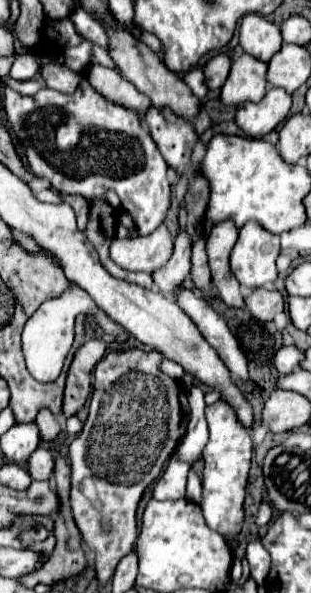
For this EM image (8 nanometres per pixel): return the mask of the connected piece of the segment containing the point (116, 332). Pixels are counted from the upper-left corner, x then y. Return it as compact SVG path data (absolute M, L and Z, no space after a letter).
M69 281L69 287L59 297L55 297L51 301L45 301L33 313L33 317L27 321L27 325L23 329L23 353L25 353L27 369L37 381L55 381L55 377L59 377L63 361L65 361L74 340L75 319L77 315L82 313L83 315L91 315L95 319L97 327L101 327L107 335L113 335L117 345L123 345L123 343L129 341L129 333L121 325L117 325L113 319L109 319L93 303L91 297L83 289L79 289L79 285Z

